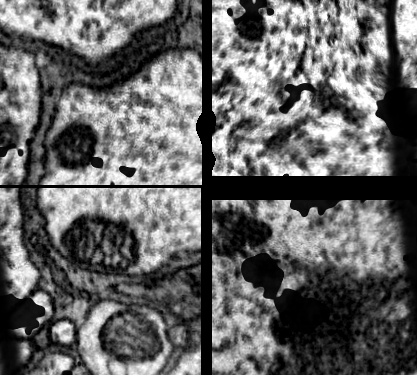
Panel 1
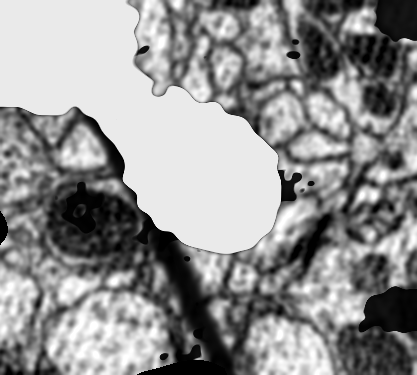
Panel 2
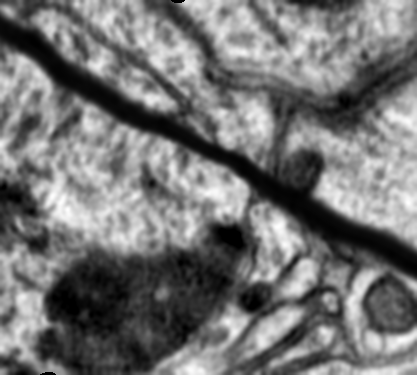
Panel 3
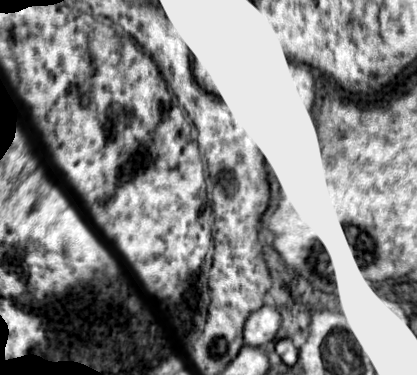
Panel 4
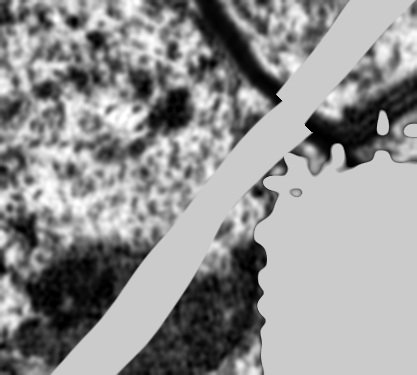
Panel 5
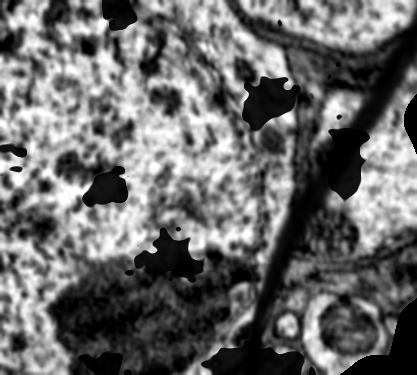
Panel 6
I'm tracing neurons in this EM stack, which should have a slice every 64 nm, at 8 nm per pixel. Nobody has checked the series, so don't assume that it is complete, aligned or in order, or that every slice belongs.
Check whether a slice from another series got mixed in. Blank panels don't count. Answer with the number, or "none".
2

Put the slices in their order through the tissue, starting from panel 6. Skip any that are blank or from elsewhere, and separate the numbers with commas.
6, 1, 3, 5, 4

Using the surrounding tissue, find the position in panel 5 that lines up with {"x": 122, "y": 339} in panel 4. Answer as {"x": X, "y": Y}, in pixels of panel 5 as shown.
{"x": 149, "y": 352}

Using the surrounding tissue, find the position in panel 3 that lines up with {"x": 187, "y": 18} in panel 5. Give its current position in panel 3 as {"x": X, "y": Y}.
{"x": 148, "y": 76}

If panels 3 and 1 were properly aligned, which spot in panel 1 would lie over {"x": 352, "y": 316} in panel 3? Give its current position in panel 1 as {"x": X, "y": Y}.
{"x": 93, "y": 344}

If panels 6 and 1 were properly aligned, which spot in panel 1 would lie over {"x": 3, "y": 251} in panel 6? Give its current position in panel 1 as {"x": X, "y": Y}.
{"x": 226, "y": 256}

